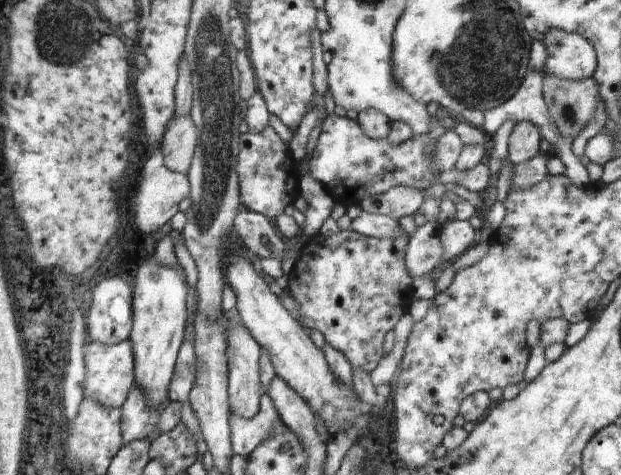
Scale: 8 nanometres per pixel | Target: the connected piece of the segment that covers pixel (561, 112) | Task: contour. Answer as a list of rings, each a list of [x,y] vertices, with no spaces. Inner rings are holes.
[[[544,73],[542,95],[560,135],[573,139],[594,118],[596,103],[600,101],[593,77],[571,80]]]

